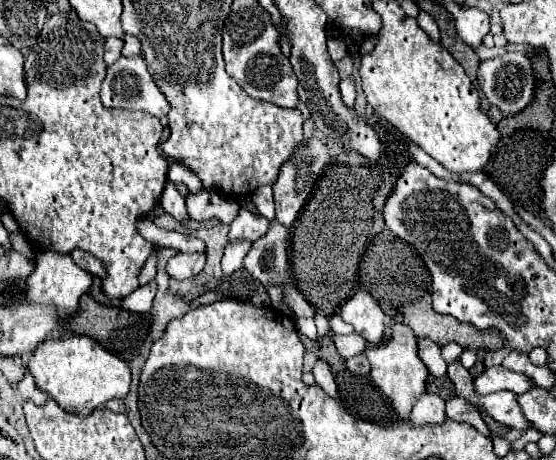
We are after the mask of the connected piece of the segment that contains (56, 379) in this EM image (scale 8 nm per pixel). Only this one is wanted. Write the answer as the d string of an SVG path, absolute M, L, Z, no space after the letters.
M86 335L54 337L38 343L26 369L32 373L38 389L48 393L64 411L76 415L88 415L90 409L98 409L114 397L124 397L130 387L130 369L126 361Z

